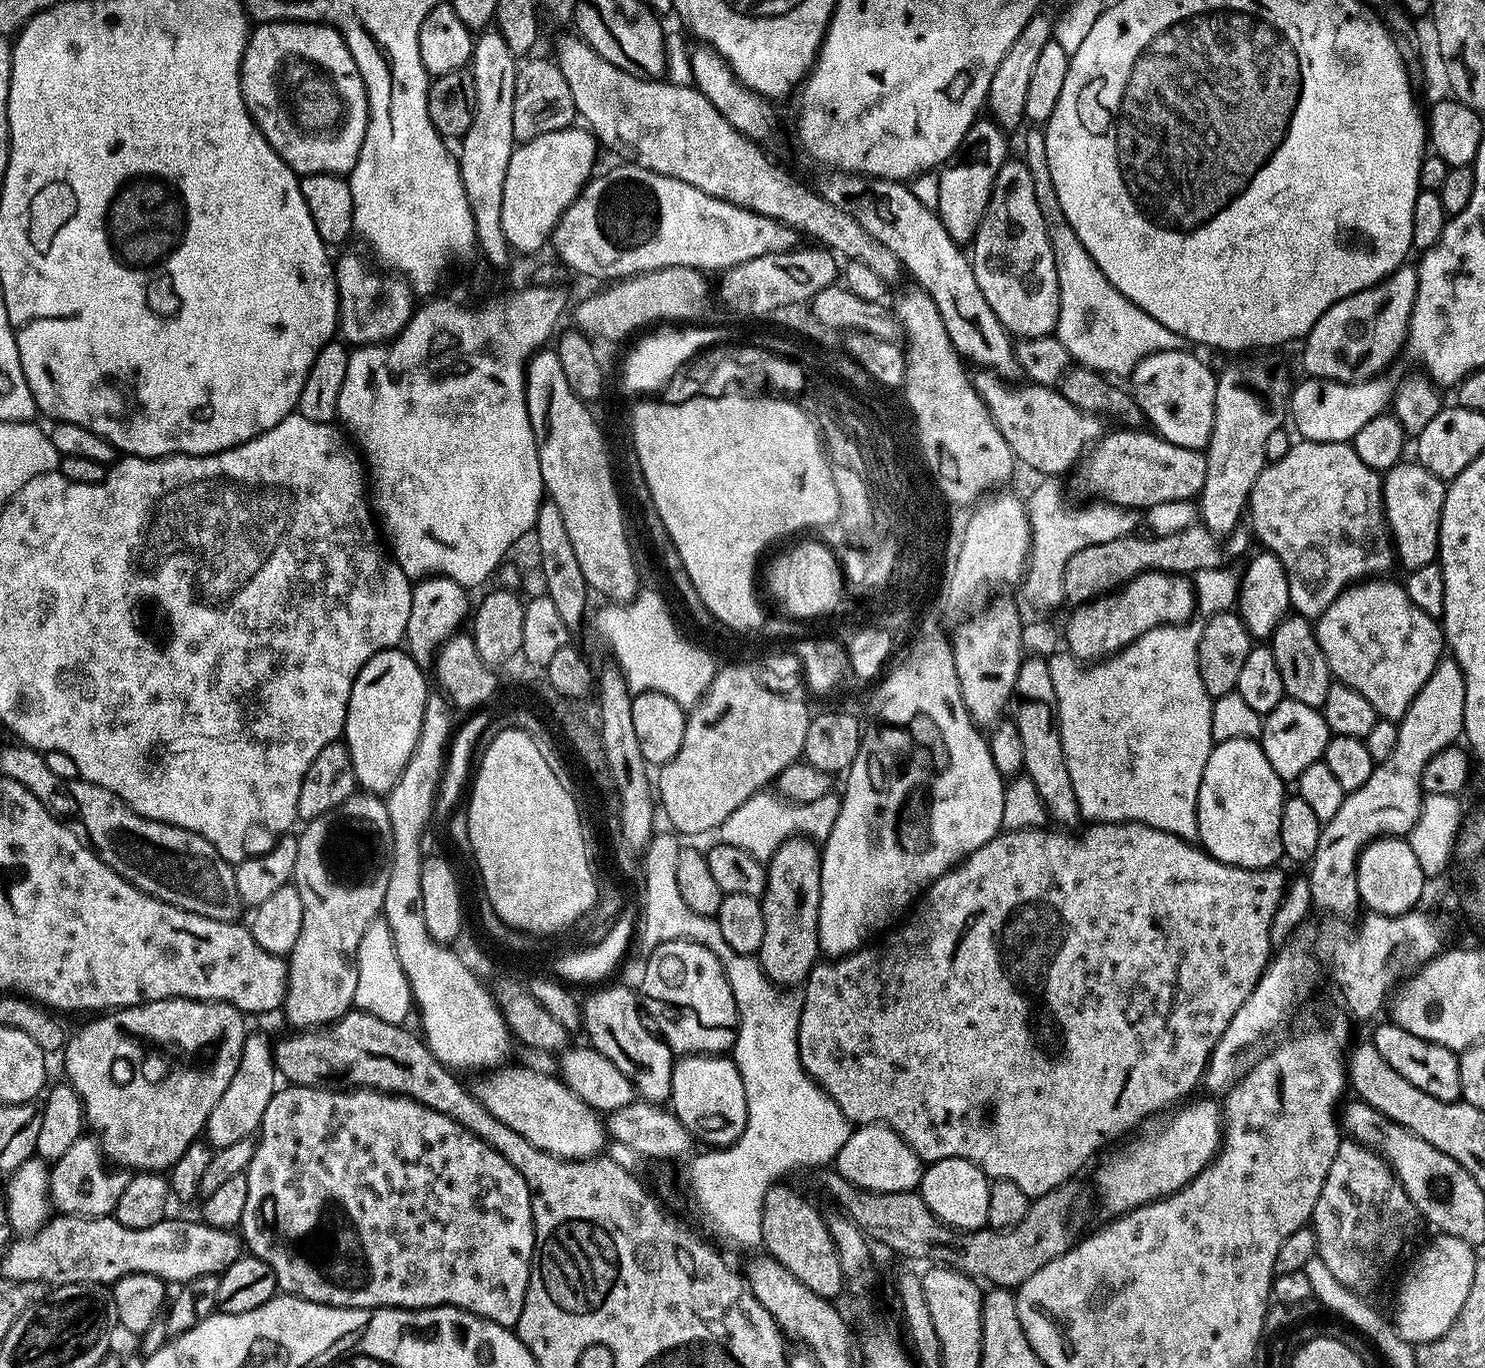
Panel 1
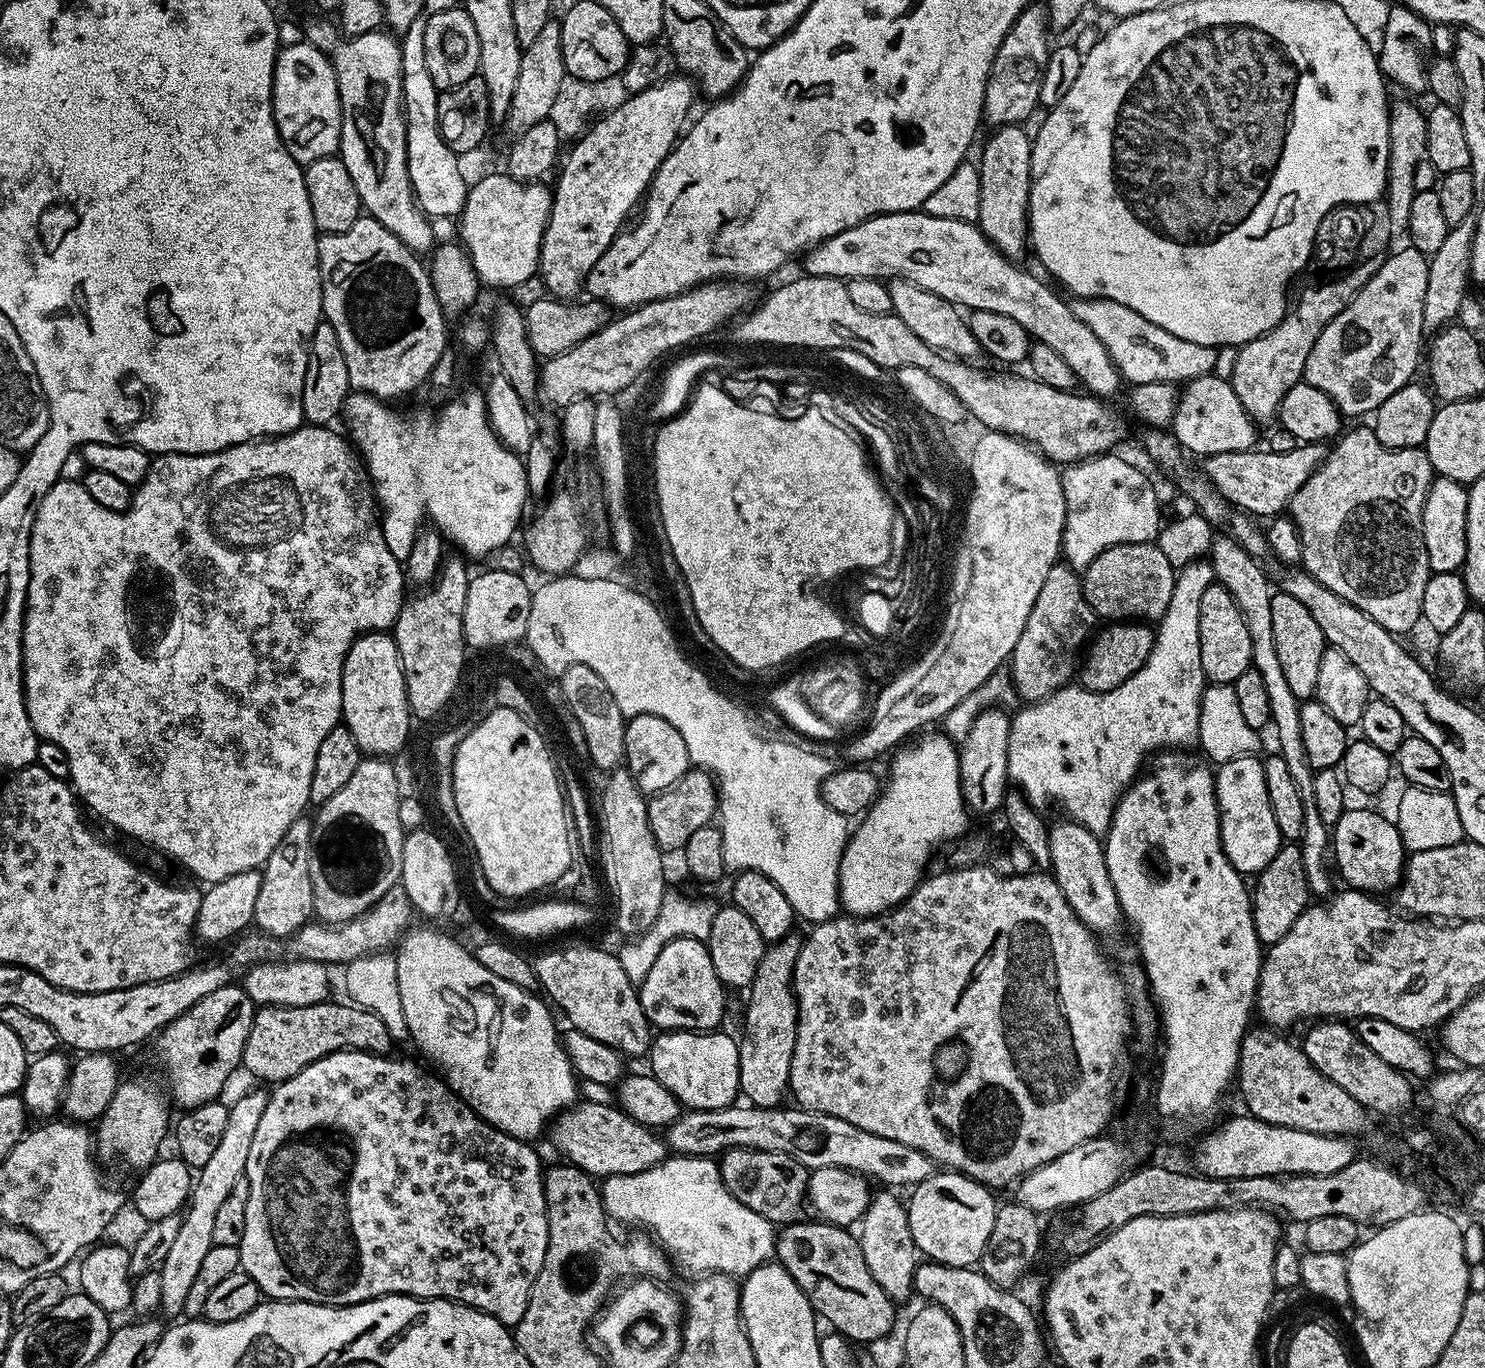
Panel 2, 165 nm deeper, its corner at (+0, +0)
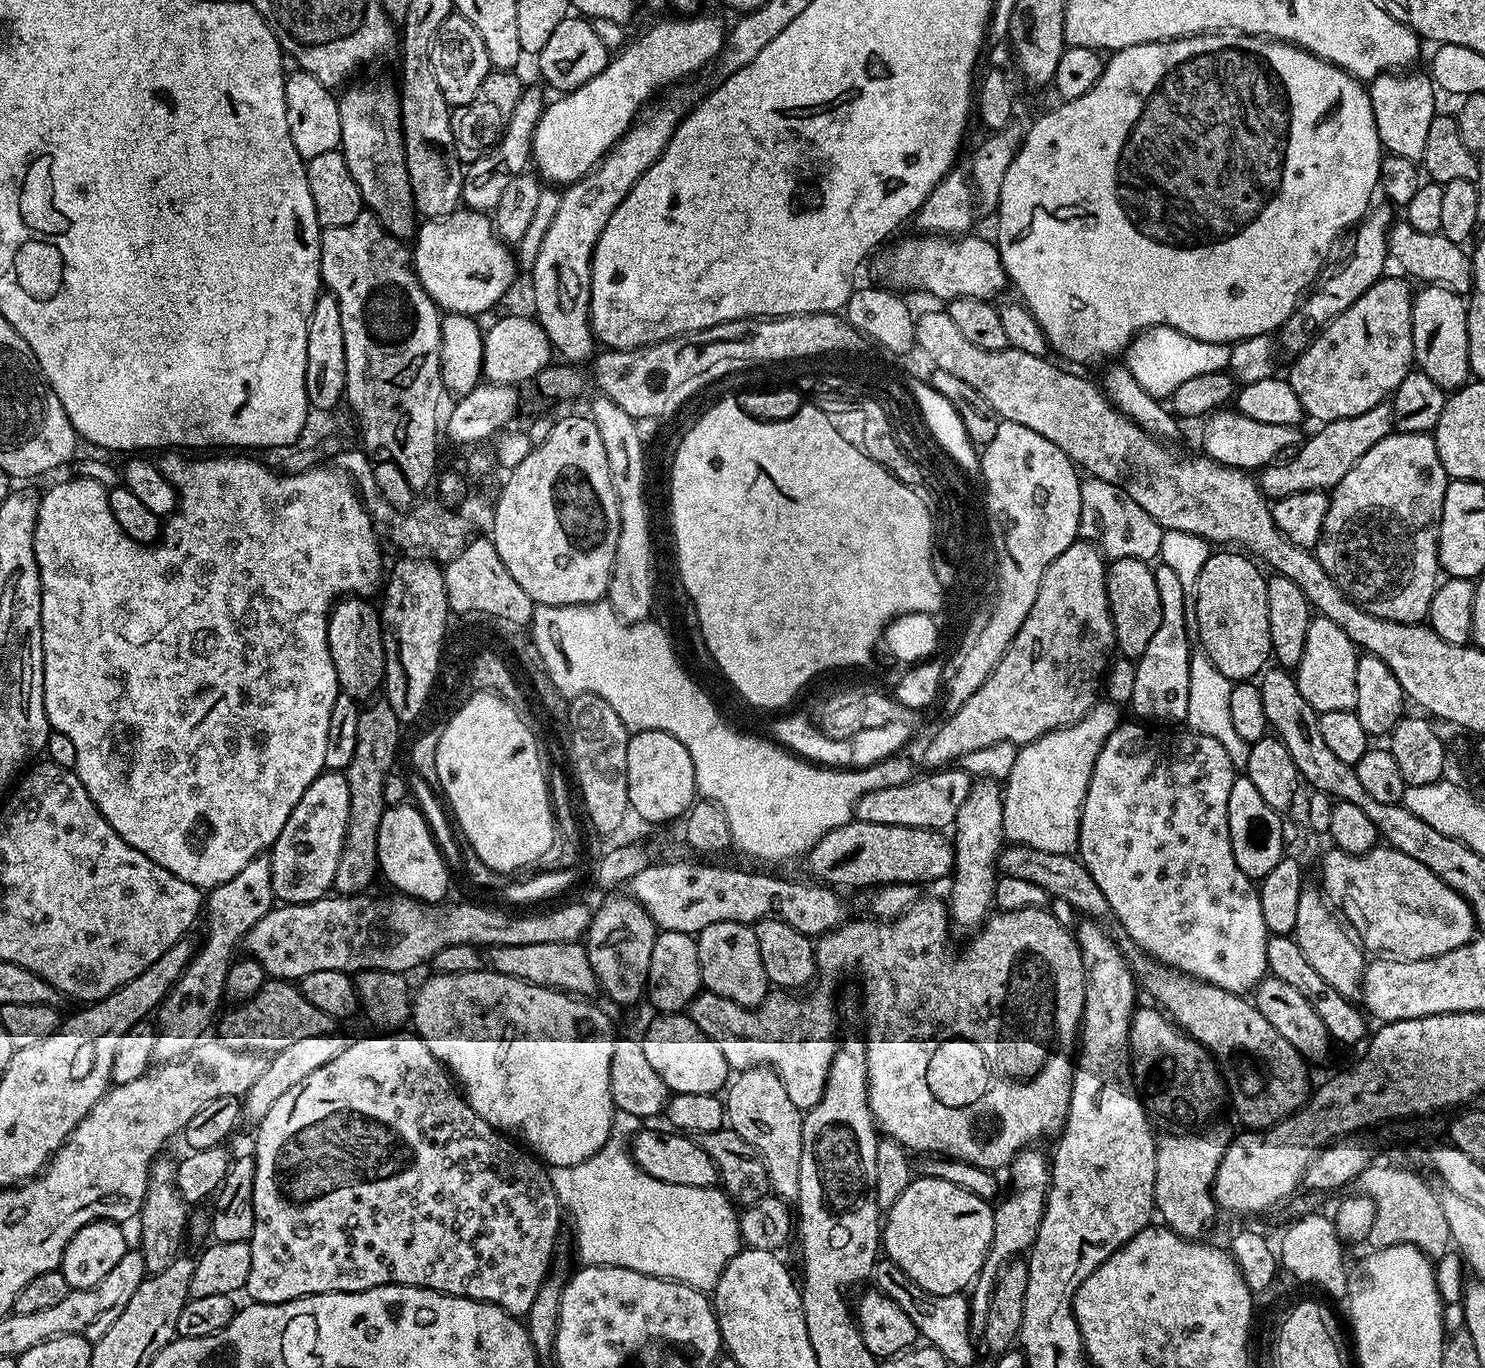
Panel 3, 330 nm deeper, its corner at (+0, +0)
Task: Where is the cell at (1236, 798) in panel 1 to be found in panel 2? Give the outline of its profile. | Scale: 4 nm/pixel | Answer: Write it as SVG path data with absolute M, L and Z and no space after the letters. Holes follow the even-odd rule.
M1255 755L1234 758L1215 769L1220 841L1226 858L1242 874L1259 874L1281 850L1282 837L1266 794L1264 765Z

